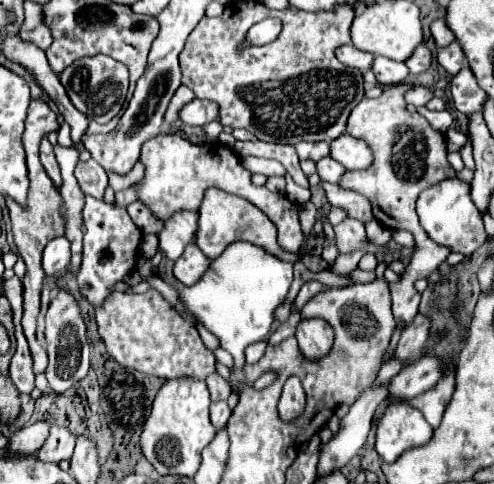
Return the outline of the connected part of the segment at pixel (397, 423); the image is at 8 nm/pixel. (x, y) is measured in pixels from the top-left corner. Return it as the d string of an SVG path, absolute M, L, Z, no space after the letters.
M390 403L384 411L384 415L378 421L378 433L376 433L376 451L386 463L394 463L404 451L426 445L434 435L434 429L426 423L424 415L410 407L408 403Z

